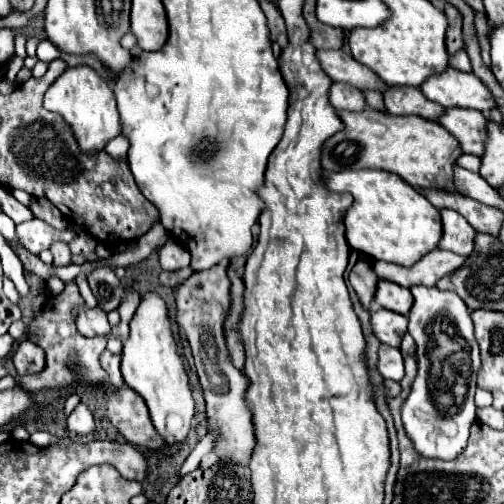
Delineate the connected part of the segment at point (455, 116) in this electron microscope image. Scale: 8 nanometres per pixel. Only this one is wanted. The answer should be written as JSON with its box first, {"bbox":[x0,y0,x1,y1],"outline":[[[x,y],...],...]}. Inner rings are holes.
{"bbox":[436,107,486,155],"outline":[[[452,107],[452,109],[446,109],[436,121],[458,139],[460,149],[464,153],[478,155],[480,151],[484,151],[486,117],[480,111]]]}

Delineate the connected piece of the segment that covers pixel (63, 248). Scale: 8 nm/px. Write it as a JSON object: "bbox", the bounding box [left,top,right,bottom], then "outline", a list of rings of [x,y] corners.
{"bbox":[50,241,70,265],"outline":[[[56,241],[50,245],[50,253],[54,255],[54,265],[68,265],[70,263],[70,247],[68,243],[62,243],[62,241]]]}

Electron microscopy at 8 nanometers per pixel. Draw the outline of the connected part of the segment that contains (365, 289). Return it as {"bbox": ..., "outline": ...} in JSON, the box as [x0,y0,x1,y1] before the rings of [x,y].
{"bbox":[350,259,378,309],"outline":[[[360,259],[354,269],[350,271],[350,285],[354,287],[360,303],[364,309],[370,309],[372,301],[374,301],[374,293],[376,293],[376,285],[378,285],[378,279],[372,271],[372,263]]]}

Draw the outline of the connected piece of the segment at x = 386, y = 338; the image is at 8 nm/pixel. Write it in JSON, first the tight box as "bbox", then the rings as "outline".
{"bbox":[372,309,408,347],"outline":[[[378,309],[372,313],[372,331],[384,345],[400,347],[406,327],[408,327],[408,319],[400,313],[388,309]]]}

